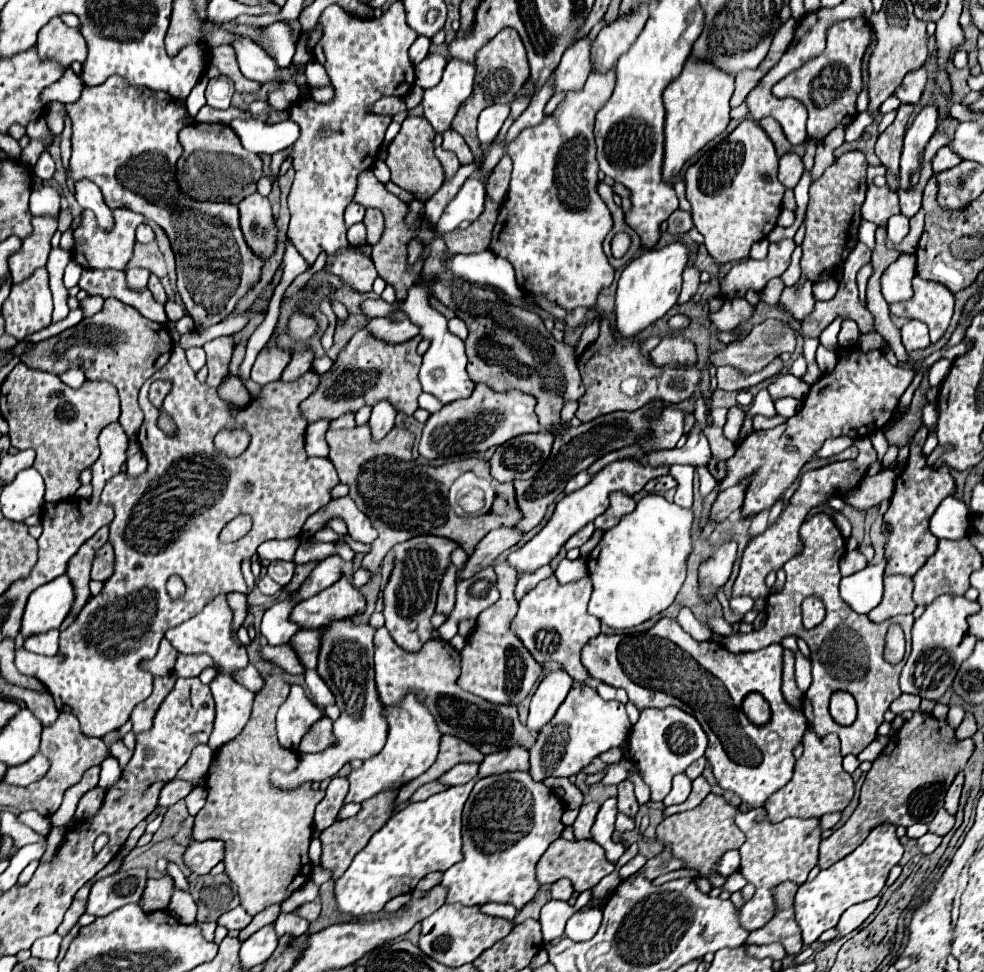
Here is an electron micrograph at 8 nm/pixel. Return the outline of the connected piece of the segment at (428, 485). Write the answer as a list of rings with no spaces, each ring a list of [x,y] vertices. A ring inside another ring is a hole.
[[[355,426],[349,430],[329,430],[327,432],[329,458],[333,460],[339,480],[349,486],[349,496],[353,502],[369,516],[373,528],[379,532],[377,540],[371,544],[371,552],[363,558],[363,566],[371,570],[371,574],[381,570],[383,556],[399,542],[409,540],[419,534],[437,534],[455,538],[467,554],[475,550],[475,544],[489,532],[500,527],[513,527],[522,519],[517,507],[513,482],[500,483],[490,478],[489,464],[485,460],[469,458],[461,462],[449,462],[441,468],[419,466],[413,462],[413,434],[409,430],[393,428],[383,440],[373,442],[369,434],[369,426]],[[473,470],[479,477],[489,477],[496,494],[505,495],[509,507],[508,519],[501,516],[469,516],[459,518],[447,502],[449,486],[457,480],[459,474]]]

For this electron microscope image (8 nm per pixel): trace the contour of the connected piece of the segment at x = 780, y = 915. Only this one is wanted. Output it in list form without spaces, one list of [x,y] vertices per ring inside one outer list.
[[[785,882],[773,888],[775,897],[775,916],[759,930],[749,932],[747,942],[749,944],[771,944],[771,942],[781,942],[787,950],[789,956],[795,956],[803,950],[803,940],[799,926],[795,922],[795,912],[793,903],[797,892],[797,884]]]

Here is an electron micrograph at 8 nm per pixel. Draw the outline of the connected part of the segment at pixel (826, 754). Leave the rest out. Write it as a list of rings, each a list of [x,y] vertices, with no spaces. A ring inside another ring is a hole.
[[[807,730],[803,736],[803,756],[795,764],[793,780],[771,796],[765,804],[769,820],[785,820],[789,816],[797,818],[821,818],[823,814],[843,812],[851,802],[855,792],[855,782],[849,772],[843,770],[843,756],[839,748],[839,738],[835,734],[819,738],[813,730]]]

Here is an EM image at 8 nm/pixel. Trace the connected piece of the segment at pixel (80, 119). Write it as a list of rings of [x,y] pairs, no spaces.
[[[111,76],[105,84],[85,86],[81,98],[75,104],[67,104],[67,112],[73,122],[73,154],[69,160],[71,180],[95,182],[111,208],[127,206],[165,228],[177,258],[177,290],[187,312],[195,320],[195,326],[213,326],[225,320],[237,302],[247,294],[247,290],[257,284],[263,260],[259,254],[251,252],[243,240],[237,206],[221,202],[197,202],[179,192],[175,182],[175,164],[183,148],[177,140],[177,134],[191,122],[187,110],[171,100],[167,92],[131,86],[121,76]]]

